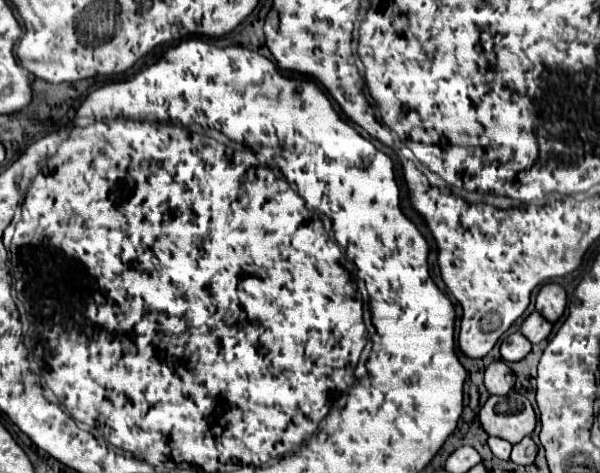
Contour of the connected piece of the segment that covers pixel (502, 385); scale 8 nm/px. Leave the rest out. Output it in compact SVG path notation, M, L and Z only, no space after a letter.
M493 362L485 368L485 388L489 394L507 394L515 384L515 374L505 362Z

